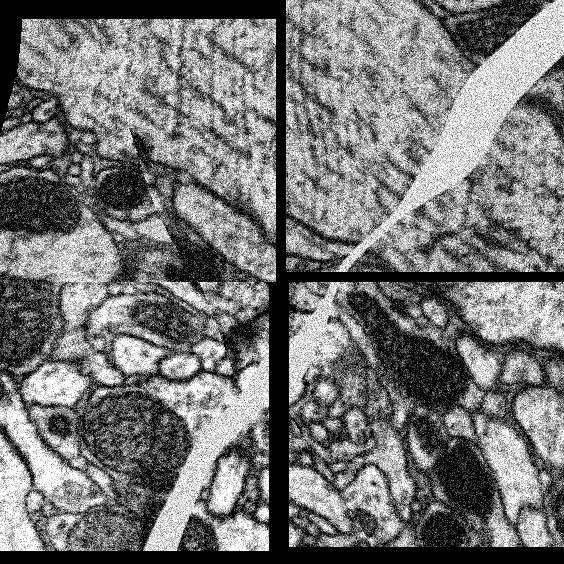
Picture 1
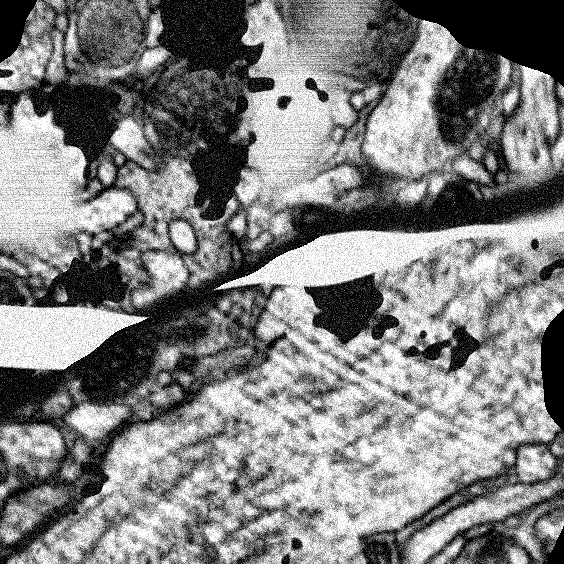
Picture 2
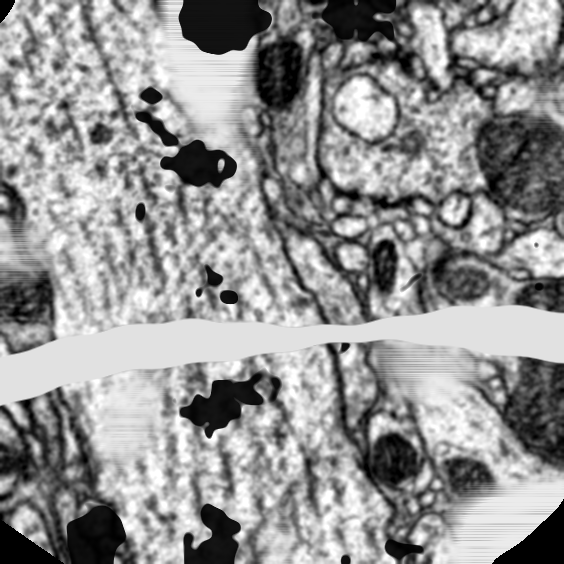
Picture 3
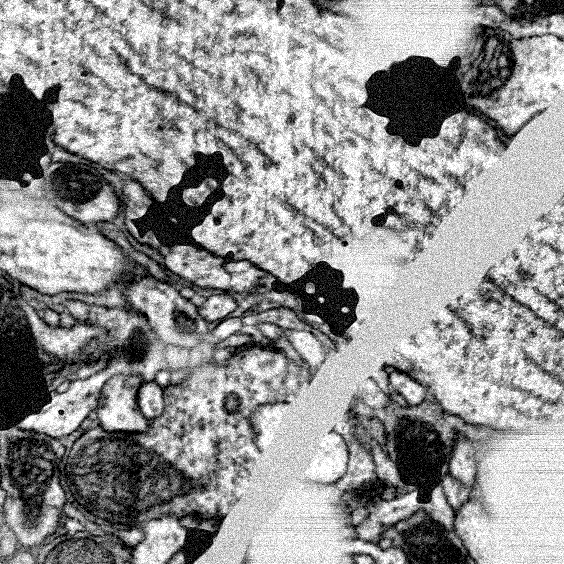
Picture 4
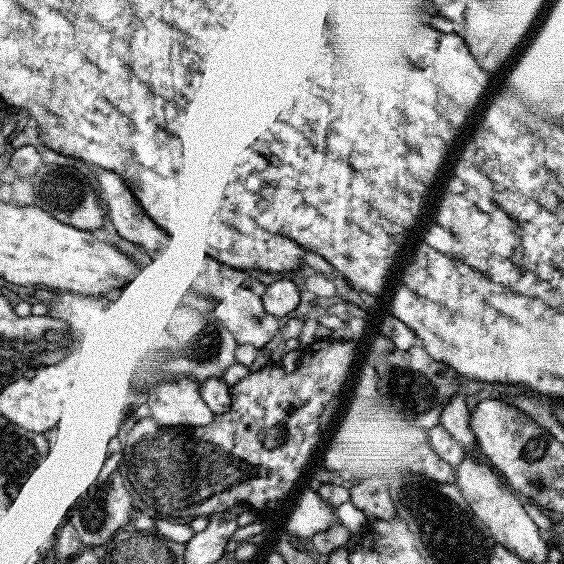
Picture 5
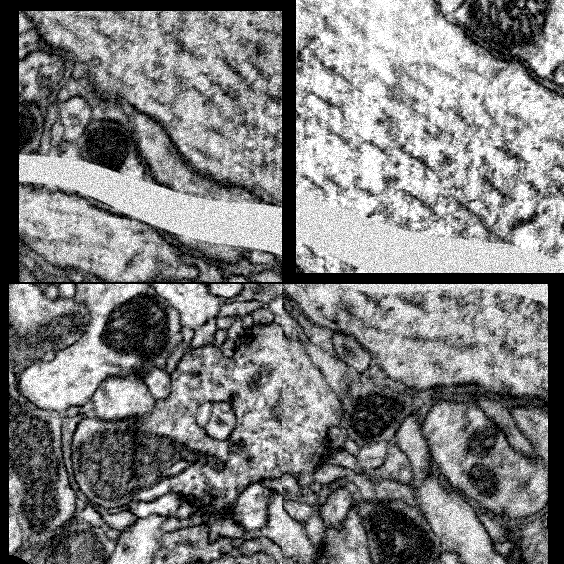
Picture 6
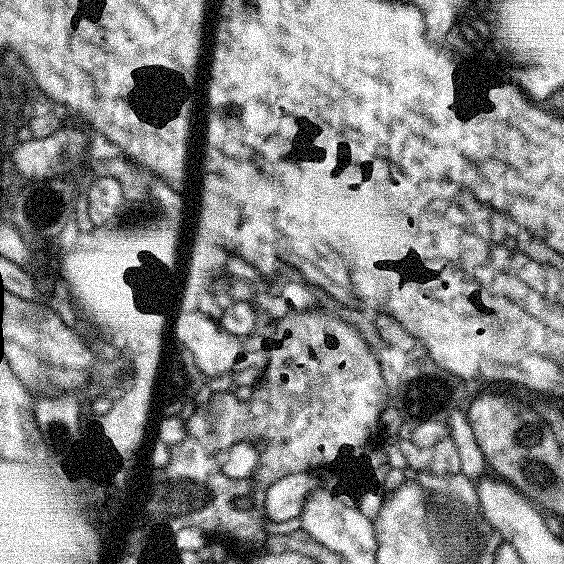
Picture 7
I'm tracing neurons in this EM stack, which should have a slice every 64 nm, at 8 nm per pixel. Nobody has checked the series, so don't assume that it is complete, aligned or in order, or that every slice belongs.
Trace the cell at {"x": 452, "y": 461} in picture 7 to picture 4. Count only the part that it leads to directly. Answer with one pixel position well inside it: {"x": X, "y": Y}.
{"x": 456, "y": 495}

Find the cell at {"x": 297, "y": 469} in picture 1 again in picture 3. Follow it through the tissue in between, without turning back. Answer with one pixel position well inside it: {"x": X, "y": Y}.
{"x": 430, "y": 42}

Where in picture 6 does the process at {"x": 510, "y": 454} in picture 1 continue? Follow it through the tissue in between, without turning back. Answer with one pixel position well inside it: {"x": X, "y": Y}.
{"x": 457, "y": 524}

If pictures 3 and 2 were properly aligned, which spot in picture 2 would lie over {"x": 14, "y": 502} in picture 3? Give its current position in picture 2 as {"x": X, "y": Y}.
{"x": 528, "y": 548}

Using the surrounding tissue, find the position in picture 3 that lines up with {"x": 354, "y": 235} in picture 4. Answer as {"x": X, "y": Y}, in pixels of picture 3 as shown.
{"x": 193, "y": 218}

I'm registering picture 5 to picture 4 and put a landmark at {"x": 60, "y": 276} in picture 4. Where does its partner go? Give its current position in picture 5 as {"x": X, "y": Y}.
{"x": 40, "y": 273}

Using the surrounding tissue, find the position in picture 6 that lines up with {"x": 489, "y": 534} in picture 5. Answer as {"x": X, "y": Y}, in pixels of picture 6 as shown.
{"x": 433, "y": 535}

